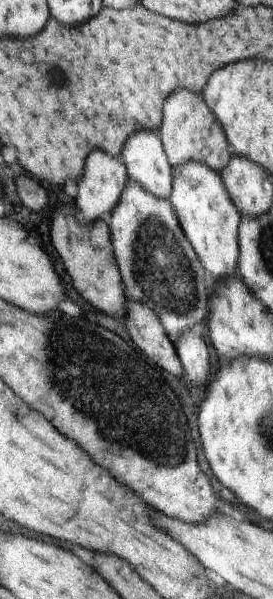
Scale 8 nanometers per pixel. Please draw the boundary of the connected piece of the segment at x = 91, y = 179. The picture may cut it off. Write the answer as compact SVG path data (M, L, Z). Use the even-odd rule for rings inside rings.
M99 149L89 153L89 165L85 165L85 177L78 181L78 193L75 197L75 205L79 211L76 213L78 221L90 224L95 220L108 218L119 203L128 180L128 170L121 156L109 155Z

